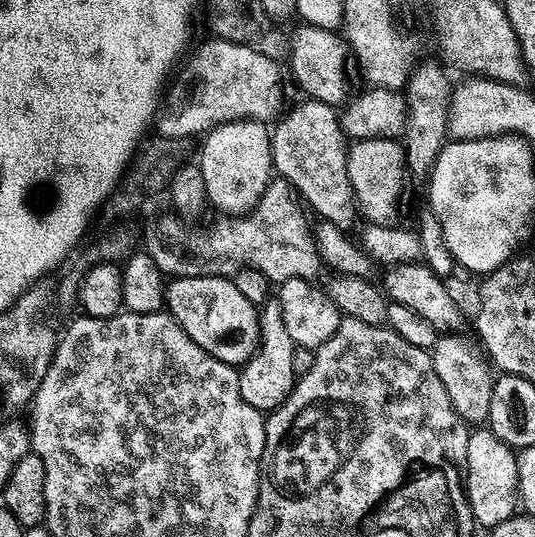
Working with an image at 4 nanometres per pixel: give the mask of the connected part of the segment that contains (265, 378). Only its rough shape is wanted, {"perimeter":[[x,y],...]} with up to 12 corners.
{"perimeter":[[277,301],[258,317],[240,397],[263,413],[296,382],[296,348]]}

